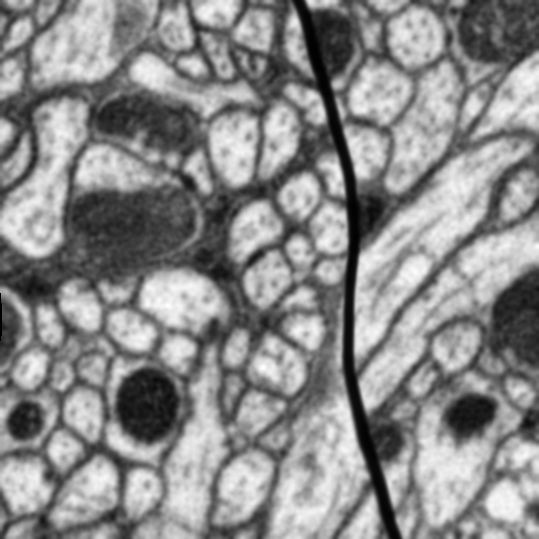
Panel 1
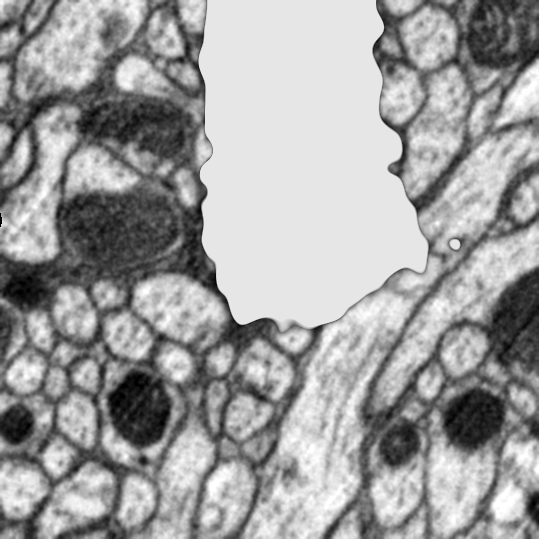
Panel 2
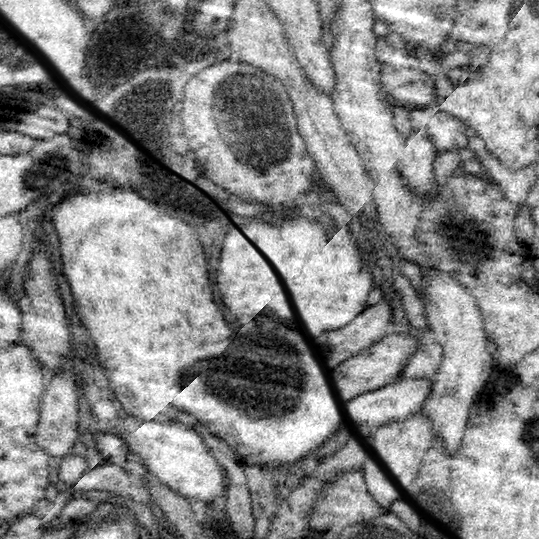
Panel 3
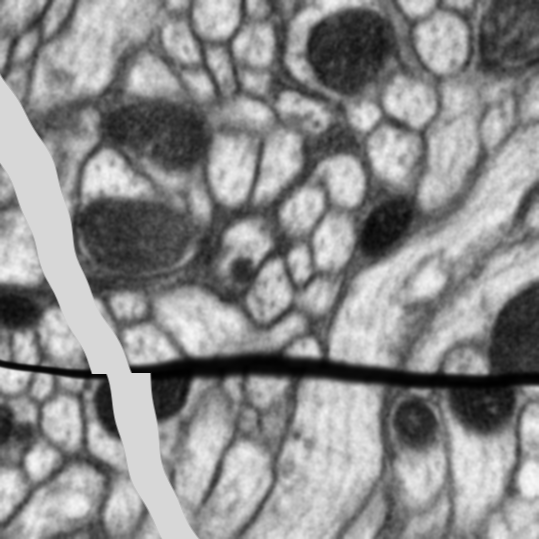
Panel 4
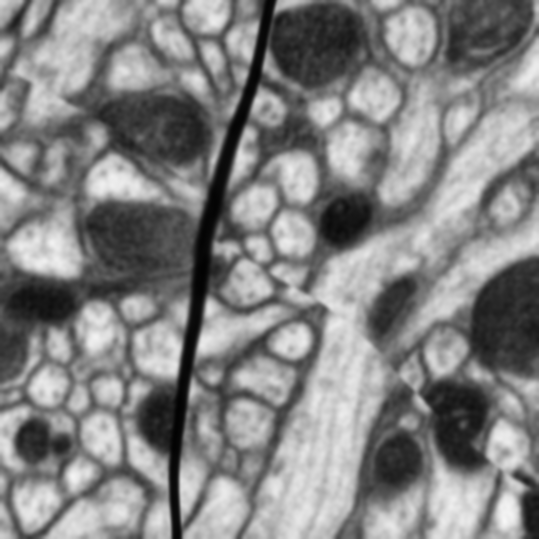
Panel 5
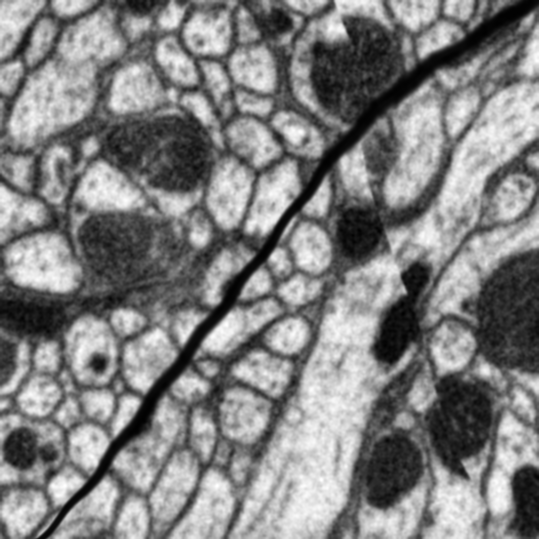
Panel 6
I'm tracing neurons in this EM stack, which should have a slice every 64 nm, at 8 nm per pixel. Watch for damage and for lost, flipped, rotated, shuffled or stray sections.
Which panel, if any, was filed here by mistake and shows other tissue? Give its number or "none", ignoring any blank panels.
3

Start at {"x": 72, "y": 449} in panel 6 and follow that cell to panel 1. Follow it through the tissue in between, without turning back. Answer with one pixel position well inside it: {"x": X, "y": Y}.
{"x": 83, "y": 409}

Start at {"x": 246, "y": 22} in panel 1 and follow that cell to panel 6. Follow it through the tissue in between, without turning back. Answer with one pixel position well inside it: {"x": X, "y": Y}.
{"x": 252, "y": 68}

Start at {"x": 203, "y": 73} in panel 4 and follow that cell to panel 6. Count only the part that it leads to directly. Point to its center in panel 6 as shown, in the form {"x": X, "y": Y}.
{"x": 197, "y": 104}

